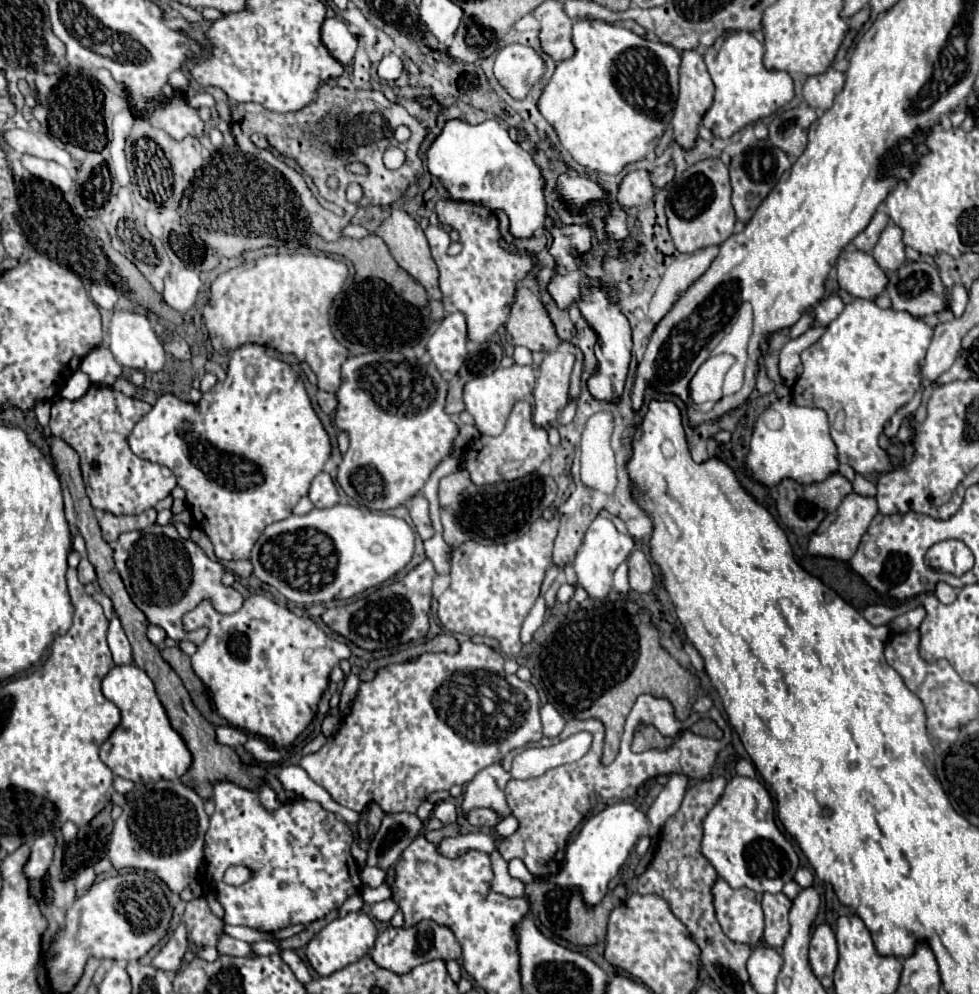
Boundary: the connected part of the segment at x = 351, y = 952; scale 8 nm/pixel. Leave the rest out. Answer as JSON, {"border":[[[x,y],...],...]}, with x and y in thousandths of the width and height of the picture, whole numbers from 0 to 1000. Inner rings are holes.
{"border":[[[362,918],[353,920],[351,924],[339,926],[335,932],[331,932],[313,952],[313,964],[317,972],[327,980],[327,982],[337,982],[343,976],[349,976],[351,972],[368,966],[370,962],[376,960],[376,956],[382,952],[384,946],[384,934],[382,928],[372,920],[372,918]]]}

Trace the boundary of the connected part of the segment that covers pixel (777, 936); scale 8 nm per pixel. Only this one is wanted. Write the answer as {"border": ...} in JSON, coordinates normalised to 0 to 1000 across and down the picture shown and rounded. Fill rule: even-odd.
{"border":[[[799,897],[795,899],[780,899],[778,903],[778,915],[782,922],[782,936],[780,936],[780,948],[787,954],[797,954],[801,950],[801,944],[805,942],[805,915],[809,907]]]}

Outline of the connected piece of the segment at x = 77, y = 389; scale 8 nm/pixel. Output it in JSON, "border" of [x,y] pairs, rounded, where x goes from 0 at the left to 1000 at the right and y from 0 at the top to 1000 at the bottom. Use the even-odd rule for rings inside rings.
{"border":[[[78,372],[61,396],[63,396],[63,400],[69,400],[69,402],[82,402],[90,394],[92,388],[94,388],[92,380],[84,372]]]}

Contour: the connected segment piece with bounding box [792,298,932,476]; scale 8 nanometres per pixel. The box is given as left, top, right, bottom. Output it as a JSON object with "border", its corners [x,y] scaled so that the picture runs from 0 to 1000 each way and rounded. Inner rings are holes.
{"border":[[[874,300],[870,306],[862,308],[860,316],[844,328],[842,338],[819,354],[819,378],[809,390],[809,398],[815,408],[840,410],[848,421],[850,443],[856,451],[856,463],[868,467],[876,477],[901,477],[909,475],[909,459],[897,449],[897,439],[903,433],[903,425],[913,419],[940,390],[942,362],[952,340],[952,330],[940,320],[927,314],[915,314],[911,310],[901,312],[889,302]]]}

